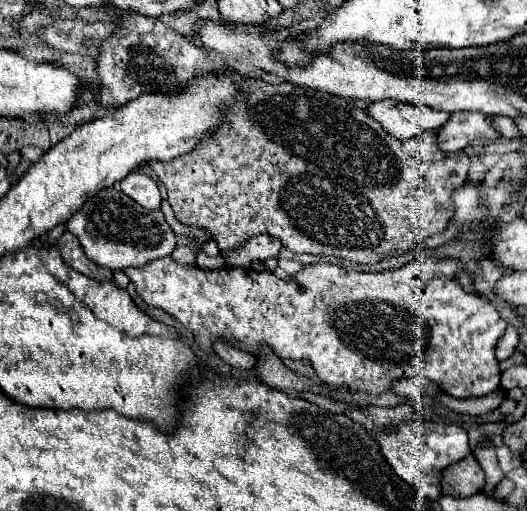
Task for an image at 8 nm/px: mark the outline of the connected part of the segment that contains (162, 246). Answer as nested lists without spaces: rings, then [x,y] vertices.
[[[109,187],[99,191],[95,197],[89,197],[83,207],[65,223],[65,231],[79,239],[79,245],[91,261],[113,271],[125,267],[143,267],[149,261],[171,255],[175,249],[175,235],[163,219],[163,213],[159,209],[143,209],[119,187]]]

